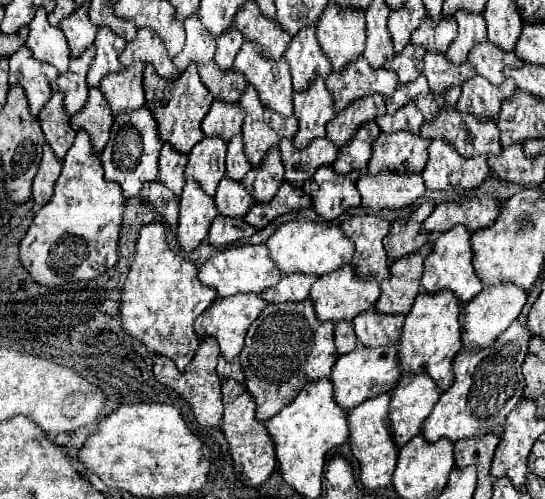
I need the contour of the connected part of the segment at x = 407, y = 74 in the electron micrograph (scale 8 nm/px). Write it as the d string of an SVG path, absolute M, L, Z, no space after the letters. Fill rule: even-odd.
M407 44L401 54L397 54L393 60L387 60L385 68L391 68L393 72L397 72L399 82L407 84L415 80L415 76L423 74L423 56L425 56L423 46Z

